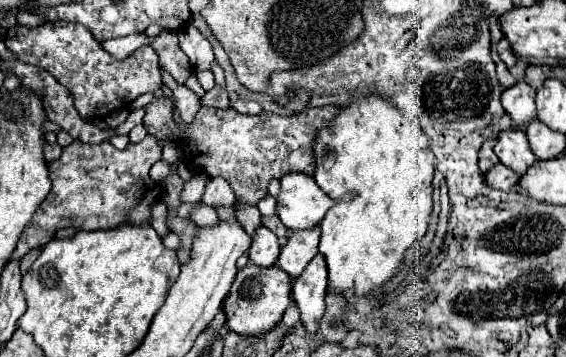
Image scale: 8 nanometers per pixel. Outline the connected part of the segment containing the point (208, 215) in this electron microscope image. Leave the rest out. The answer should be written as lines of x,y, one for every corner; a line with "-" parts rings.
202,200
194,204
194,210
190,214
192,222
196,222
198,226
212,226
214,222
218,222
218,214
212,206
204,206

